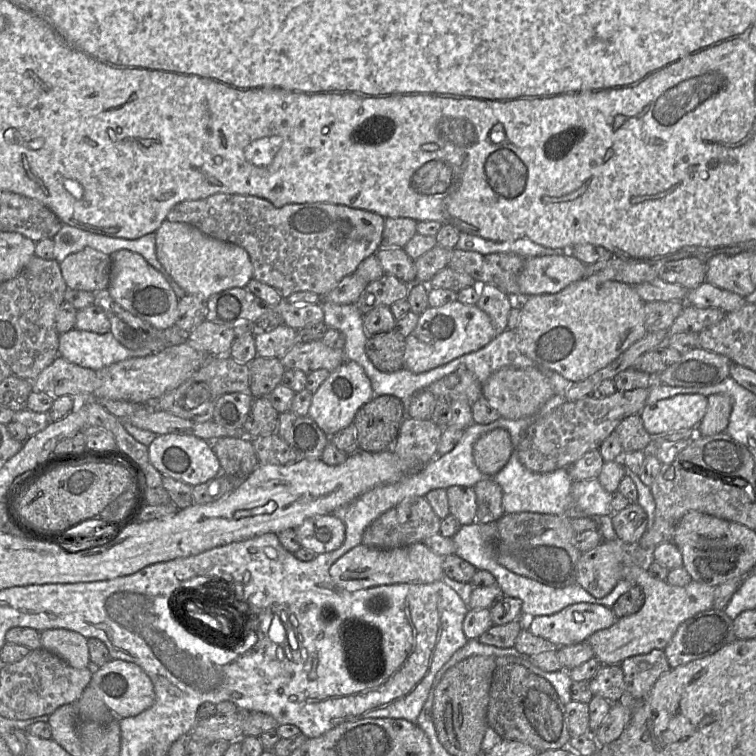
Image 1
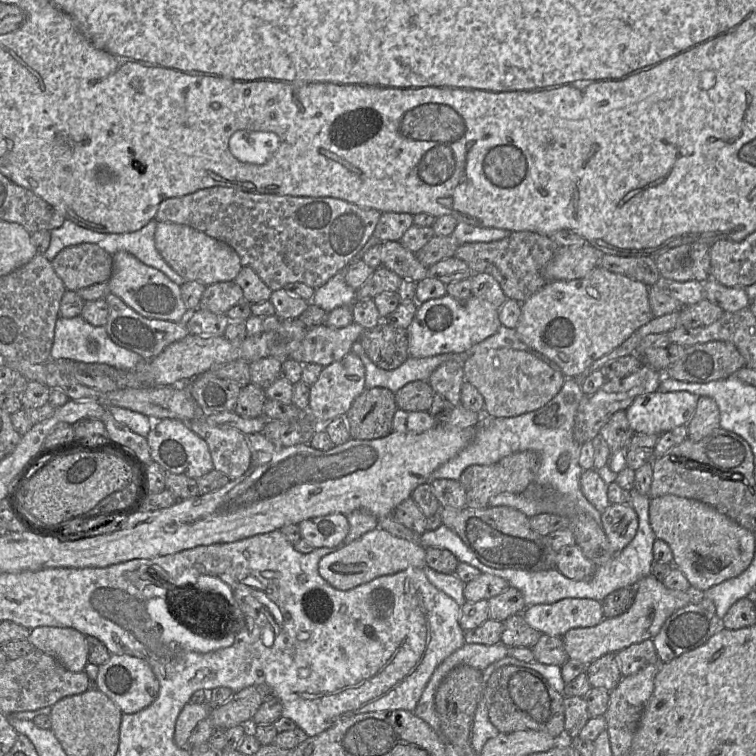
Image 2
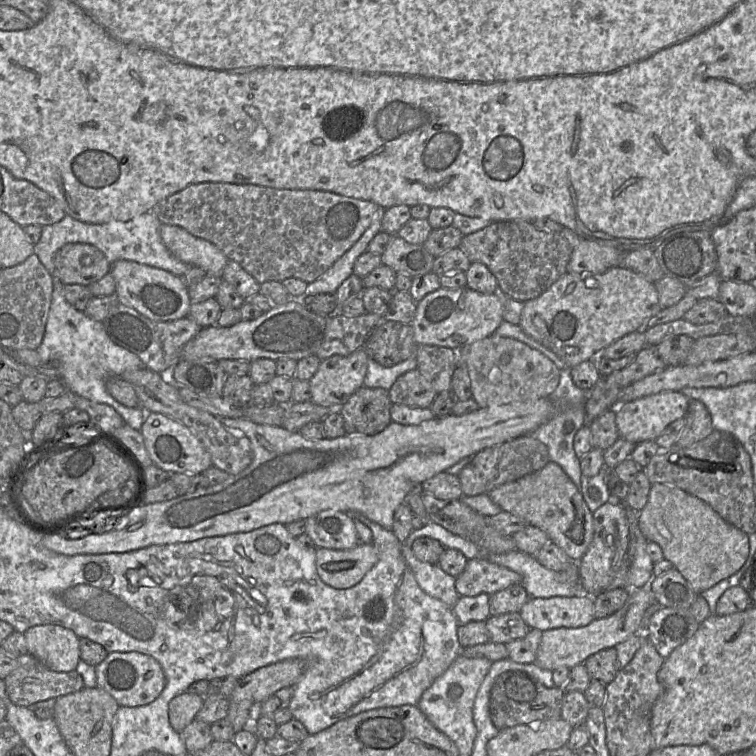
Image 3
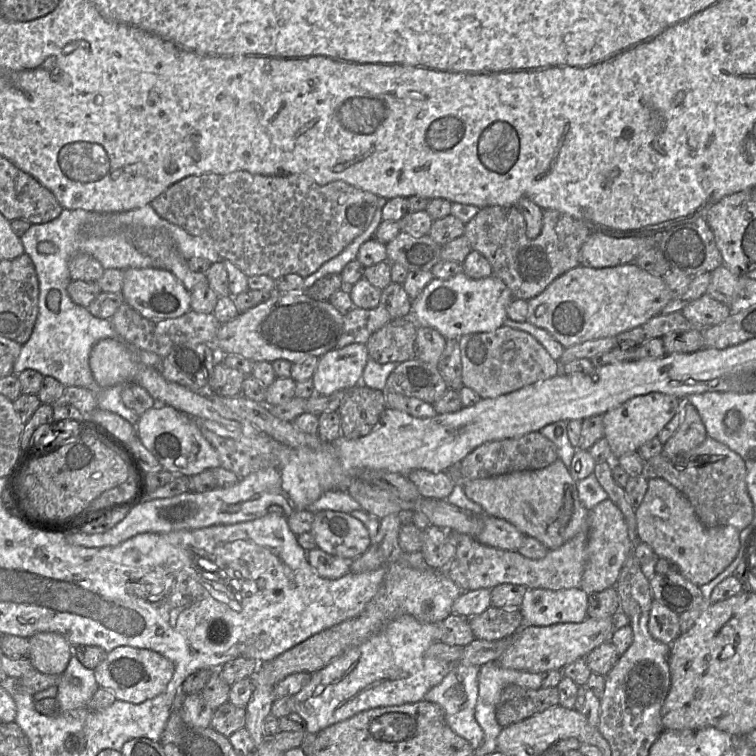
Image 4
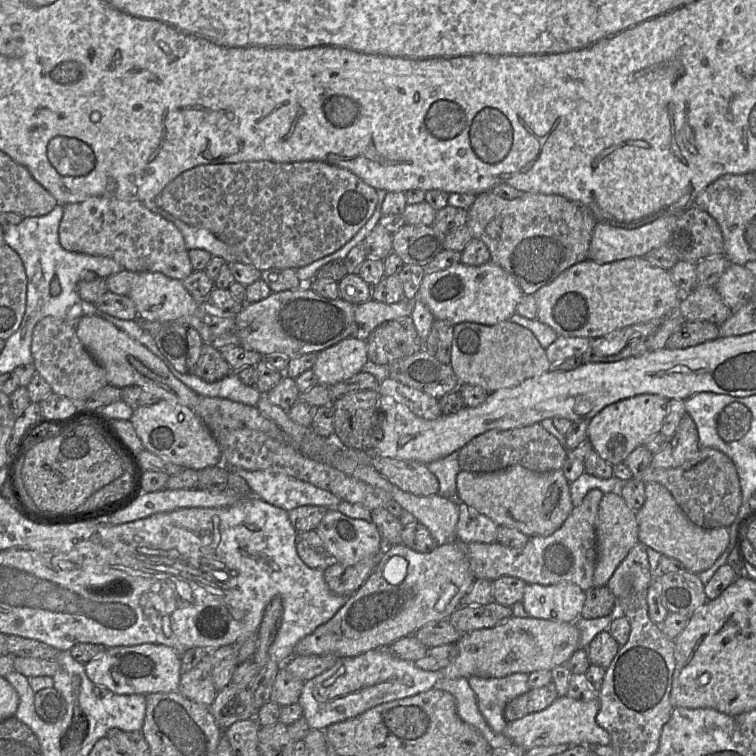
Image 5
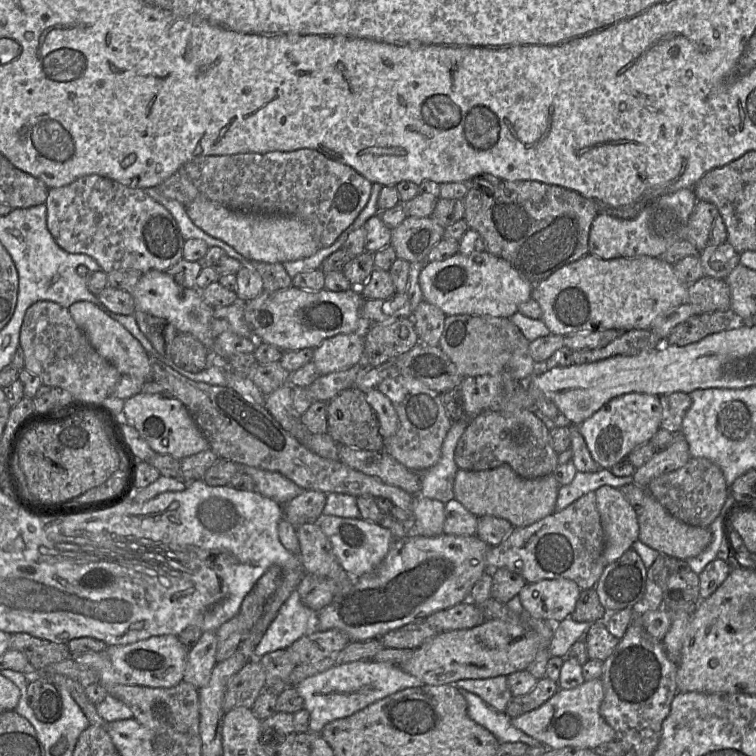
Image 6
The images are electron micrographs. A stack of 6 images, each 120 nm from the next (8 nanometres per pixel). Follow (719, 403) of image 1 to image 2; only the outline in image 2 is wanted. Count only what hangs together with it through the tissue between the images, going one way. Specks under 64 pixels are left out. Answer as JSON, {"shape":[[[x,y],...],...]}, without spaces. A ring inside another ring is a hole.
{"shape":[[[699,396],[696,410],[687,428],[687,438],[692,441],[699,441],[720,428],[720,411],[713,398]]]}

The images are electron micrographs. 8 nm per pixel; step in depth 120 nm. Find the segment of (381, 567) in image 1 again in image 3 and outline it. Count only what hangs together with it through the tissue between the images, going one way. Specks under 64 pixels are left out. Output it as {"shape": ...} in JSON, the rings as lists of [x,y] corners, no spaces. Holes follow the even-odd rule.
{"shape":[[[359,543],[348,550],[316,549],[318,575],[325,584],[337,589],[359,583],[378,559],[379,551],[373,543]]]}

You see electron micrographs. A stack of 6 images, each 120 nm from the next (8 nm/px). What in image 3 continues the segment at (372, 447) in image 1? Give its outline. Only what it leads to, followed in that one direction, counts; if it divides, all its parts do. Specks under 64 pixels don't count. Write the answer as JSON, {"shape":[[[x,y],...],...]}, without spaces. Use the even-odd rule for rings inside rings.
{"shape":[[[362,386],[339,409],[346,434],[380,433],[392,422],[391,406],[387,390]]]}

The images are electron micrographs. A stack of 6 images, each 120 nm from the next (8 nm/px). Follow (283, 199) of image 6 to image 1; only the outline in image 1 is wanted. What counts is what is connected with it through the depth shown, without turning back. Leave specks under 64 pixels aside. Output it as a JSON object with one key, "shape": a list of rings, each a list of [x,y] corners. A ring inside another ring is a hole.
{"shape":[[[226,193],[180,202],[166,220],[190,224],[209,237],[244,248],[253,265],[253,278],[273,287],[284,299],[298,291],[314,292],[321,297],[330,292],[345,276],[354,273],[362,260],[378,251],[385,222],[377,213],[341,204],[290,203],[278,208],[261,197]]]}

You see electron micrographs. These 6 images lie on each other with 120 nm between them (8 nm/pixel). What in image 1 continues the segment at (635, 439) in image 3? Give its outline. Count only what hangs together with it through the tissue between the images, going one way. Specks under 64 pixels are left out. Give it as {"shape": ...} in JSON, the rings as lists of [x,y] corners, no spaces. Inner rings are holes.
{"shape":[[[680,394],[646,404],[640,416],[646,431],[651,435],[686,428],[696,428],[704,417],[708,399],[701,394]]]}

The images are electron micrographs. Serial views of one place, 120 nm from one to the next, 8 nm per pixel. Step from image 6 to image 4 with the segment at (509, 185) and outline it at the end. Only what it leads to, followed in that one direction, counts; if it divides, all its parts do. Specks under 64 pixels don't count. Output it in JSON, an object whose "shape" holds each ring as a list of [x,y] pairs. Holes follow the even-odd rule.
{"shape":[[[493,205],[480,208],[475,217],[465,225],[464,235],[472,250],[480,252],[490,262],[493,275],[508,286],[514,299],[528,301],[541,294],[556,278],[580,265],[580,250],[591,230],[582,221],[554,209],[543,210],[543,225],[539,236],[530,239],[526,229],[526,220],[516,206]]]}

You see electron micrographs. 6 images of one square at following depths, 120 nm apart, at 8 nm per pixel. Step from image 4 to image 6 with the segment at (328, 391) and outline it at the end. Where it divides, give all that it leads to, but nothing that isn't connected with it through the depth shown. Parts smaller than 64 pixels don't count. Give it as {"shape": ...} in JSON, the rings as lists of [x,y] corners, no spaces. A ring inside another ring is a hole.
{"shape":[[[361,332],[325,339],[314,349],[312,359],[320,375],[347,370],[363,361],[364,339]]]}

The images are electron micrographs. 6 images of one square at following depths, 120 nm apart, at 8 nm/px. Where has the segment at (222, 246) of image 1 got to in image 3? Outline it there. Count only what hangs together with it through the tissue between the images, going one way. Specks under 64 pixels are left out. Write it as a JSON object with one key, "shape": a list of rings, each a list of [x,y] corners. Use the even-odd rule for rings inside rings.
{"shape":[[[161,224],[159,233],[167,249],[176,258],[188,265],[202,268],[207,275],[222,277],[228,258],[213,243],[176,225]]]}

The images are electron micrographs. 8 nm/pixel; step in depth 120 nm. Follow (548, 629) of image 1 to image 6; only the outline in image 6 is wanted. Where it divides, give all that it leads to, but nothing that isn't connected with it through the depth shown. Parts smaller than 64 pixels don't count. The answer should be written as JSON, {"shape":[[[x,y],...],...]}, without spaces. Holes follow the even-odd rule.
{"shape":[[[544,579],[526,583],[518,597],[526,615],[558,623],[570,617],[581,591],[570,579]]]}

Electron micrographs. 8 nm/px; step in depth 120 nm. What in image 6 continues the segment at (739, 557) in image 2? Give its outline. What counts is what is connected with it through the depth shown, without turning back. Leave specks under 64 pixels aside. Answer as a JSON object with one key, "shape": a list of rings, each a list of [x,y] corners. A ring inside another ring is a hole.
{"shape":[[[646,492],[644,504],[636,511],[639,524],[639,539],[647,546],[657,550],[664,556],[682,560],[693,558],[701,554],[712,541],[709,528],[688,525],[672,516],[651,494]]]}

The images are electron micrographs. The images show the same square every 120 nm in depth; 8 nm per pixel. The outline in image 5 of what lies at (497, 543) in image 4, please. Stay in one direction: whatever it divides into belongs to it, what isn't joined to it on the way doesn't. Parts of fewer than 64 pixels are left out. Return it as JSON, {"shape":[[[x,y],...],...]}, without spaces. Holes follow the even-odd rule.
{"shape":[[[463,502],[458,504],[458,509],[457,540],[463,543],[496,542],[498,525],[493,520]]]}

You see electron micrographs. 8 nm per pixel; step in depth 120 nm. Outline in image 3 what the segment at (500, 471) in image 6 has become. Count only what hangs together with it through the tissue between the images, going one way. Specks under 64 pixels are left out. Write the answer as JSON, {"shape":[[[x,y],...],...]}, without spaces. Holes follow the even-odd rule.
{"shape":[[[549,461],[540,470],[502,484],[488,493],[502,511],[544,531],[550,542],[564,550],[573,561],[580,561],[593,538],[593,514],[580,491],[563,469]]]}

